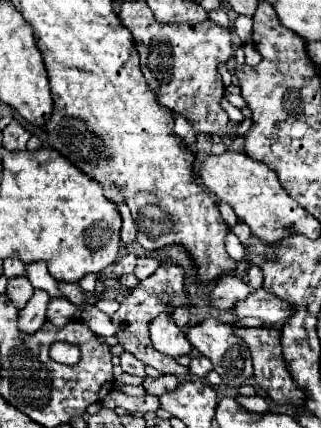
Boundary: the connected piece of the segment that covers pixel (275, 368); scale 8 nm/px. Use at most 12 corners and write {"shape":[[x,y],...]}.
{"shape":[[239,328],[257,386],[277,404],[303,404],[281,356],[279,330]]}

